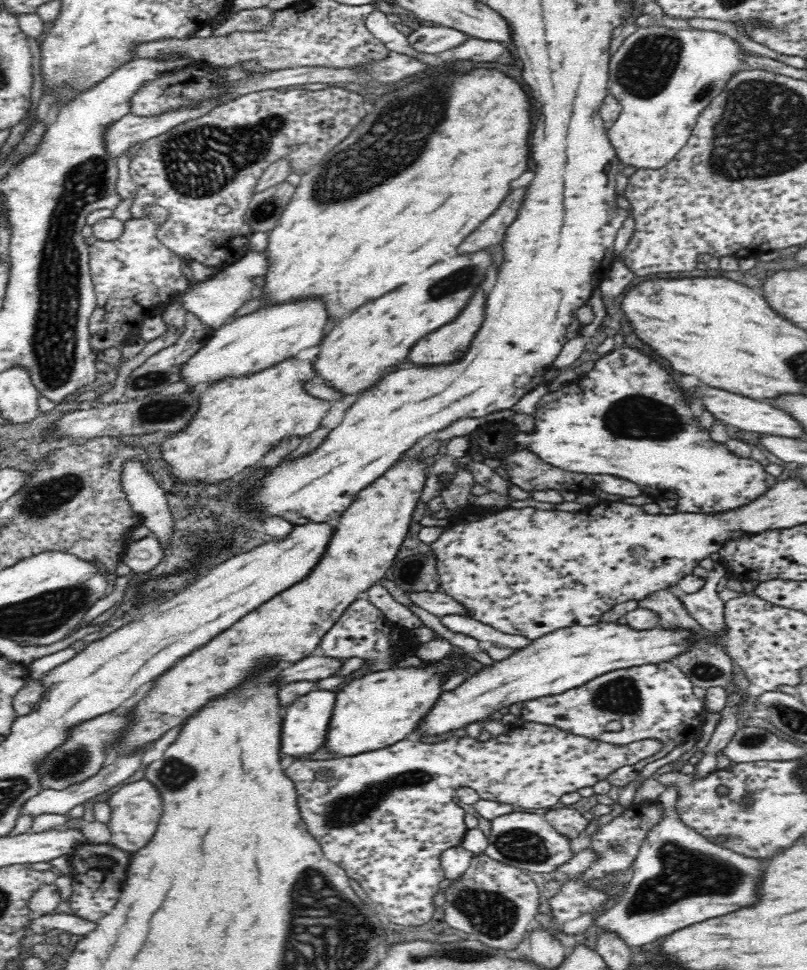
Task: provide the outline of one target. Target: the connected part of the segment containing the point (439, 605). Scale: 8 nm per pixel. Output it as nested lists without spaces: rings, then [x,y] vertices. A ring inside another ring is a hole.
[[[404,590],[404,594],[408,596],[412,604],[416,604],[439,618],[447,615],[467,614],[467,611],[462,607],[460,602],[454,600],[454,598],[446,593],[442,593],[440,590],[436,592]]]

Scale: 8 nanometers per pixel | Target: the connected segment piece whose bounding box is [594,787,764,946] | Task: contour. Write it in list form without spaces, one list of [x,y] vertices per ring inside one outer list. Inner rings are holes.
[[[666,787],[664,792],[656,799],[665,808],[665,817],[662,822],[652,827],[643,838],[640,850],[633,862],[632,879],[628,882],[625,892],[617,901],[596,916],[596,930],[608,930],[620,936],[628,946],[644,946],[648,942],[654,942],[662,936],[668,936],[684,926],[690,926],[694,922],[702,922],[714,916],[722,916],[728,912],[734,912],[742,906],[750,906],[756,900],[756,882],[758,876],[764,872],[764,864],[756,858],[744,858],[736,856],[732,851],[720,847],[700,836],[698,832],[684,825],[678,819],[678,813],[674,809],[676,804],[676,789]]]

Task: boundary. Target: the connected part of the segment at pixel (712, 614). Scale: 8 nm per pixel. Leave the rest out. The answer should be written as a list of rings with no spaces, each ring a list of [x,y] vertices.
[[[716,563],[702,588],[693,594],[678,596],[692,618],[711,636],[724,636],[725,603],[718,597],[718,592],[724,582],[725,571],[724,564]]]

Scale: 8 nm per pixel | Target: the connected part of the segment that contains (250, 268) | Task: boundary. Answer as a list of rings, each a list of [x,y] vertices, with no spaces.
[[[248,251],[242,254],[236,262],[232,262],[225,266],[219,275],[216,275],[209,281],[200,283],[197,287],[188,287],[181,295],[183,307],[198,316],[204,327],[208,327],[210,331],[215,332],[225,322],[230,321],[232,314],[246,302],[252,298],[256,286],[252,283],[252,278],[260,278],[267,272],[267,252]]]

